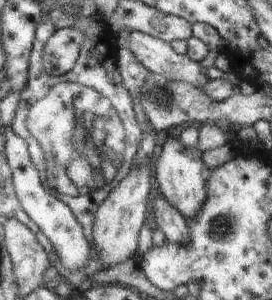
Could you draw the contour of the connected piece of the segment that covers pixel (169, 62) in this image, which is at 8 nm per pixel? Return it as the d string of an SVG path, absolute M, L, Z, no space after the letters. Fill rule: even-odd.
M131 31L127 38L127 47L146 70L165 79L186 81L200 90L209 82L203 72L205 67L188 60L186 55L175 53L169 43L152 35Z

